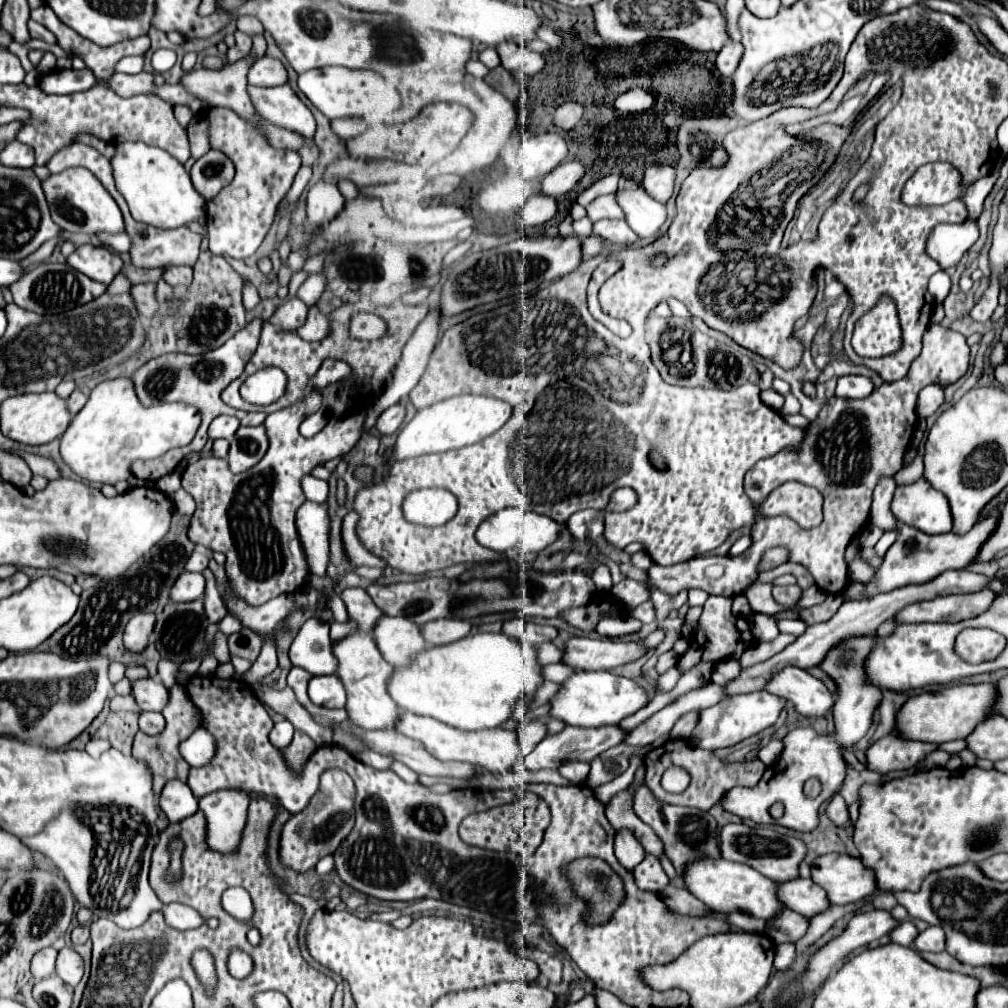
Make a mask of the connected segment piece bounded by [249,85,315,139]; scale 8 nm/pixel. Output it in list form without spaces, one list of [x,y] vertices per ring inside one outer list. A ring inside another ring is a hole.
[[[289,85],[273,89],[249,87],[249,93],[251,99],[255,101],[255,107],[263,113],[263,117],[267,117],[267,121],[285,127],[289,131],[295,131],[305,139],[313,139],[315,117]]]

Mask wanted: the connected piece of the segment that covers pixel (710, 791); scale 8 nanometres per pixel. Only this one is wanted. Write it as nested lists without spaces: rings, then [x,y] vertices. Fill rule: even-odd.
[[[669,741],[669,743],[649,751],[645,755],[645,767],[647,767],[645,783],[649,785],[649,789],[651,789],[651,793],[655,795],[657,801],[663,801],[663,803],[669,803],[669,805],[695,807],[695,809],[701,809],[701,811],[709,811],[733,787],[755,787],[755,783],[759,783],[759,779],[765,773],[765,765],[759,759],[755,759],[753,763],[729,763],[729,765],[725,765],[717,757],[713,757],[711,751],[691,749],[691,745],[687,741]],[[673,765],[683,767],[691,775],[689,787],[683,793],[679,793],[679,795],[663,791],[663,787],[659,783],[661,775],[665,773],[665,769],[669,769]]]

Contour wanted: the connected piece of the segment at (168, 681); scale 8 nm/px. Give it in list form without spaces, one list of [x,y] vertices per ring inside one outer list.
[[[159,661],[159,677],[167,689],[171,689],[175,685],[177,671],[179,671],[179,667],[173,661]]]

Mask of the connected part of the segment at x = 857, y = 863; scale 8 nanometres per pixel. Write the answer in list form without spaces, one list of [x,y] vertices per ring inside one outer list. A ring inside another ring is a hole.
[[[827,853],[811,865],[813,881],[821,885],[833,905],[855,903],[877,889],[875,871],[861,857],[847,853]]]

